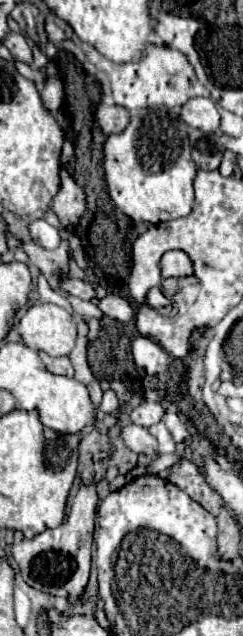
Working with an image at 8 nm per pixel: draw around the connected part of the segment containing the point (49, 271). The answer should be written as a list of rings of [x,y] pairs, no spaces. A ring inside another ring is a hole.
[[[71,234],[67,240],[61,240],[57,250],[45,250],[37,244],[27,242],[25,252],[31,258],[31,262],[47,276],[51,288],[59,288],[59,278],[55,276],[55,272],[61,270],[63,274],[67,274],[67,270],[69,270],[69,250],[73,250],[75,244],[77,244],[77,238]]]

